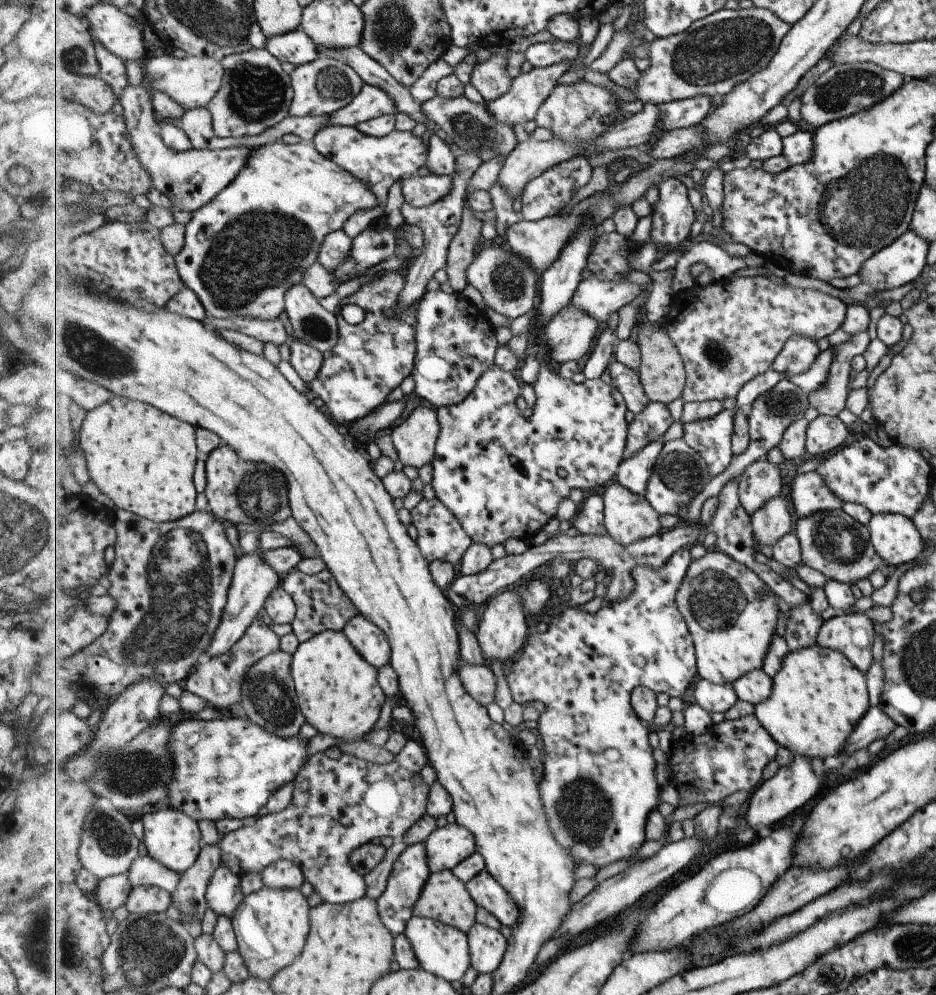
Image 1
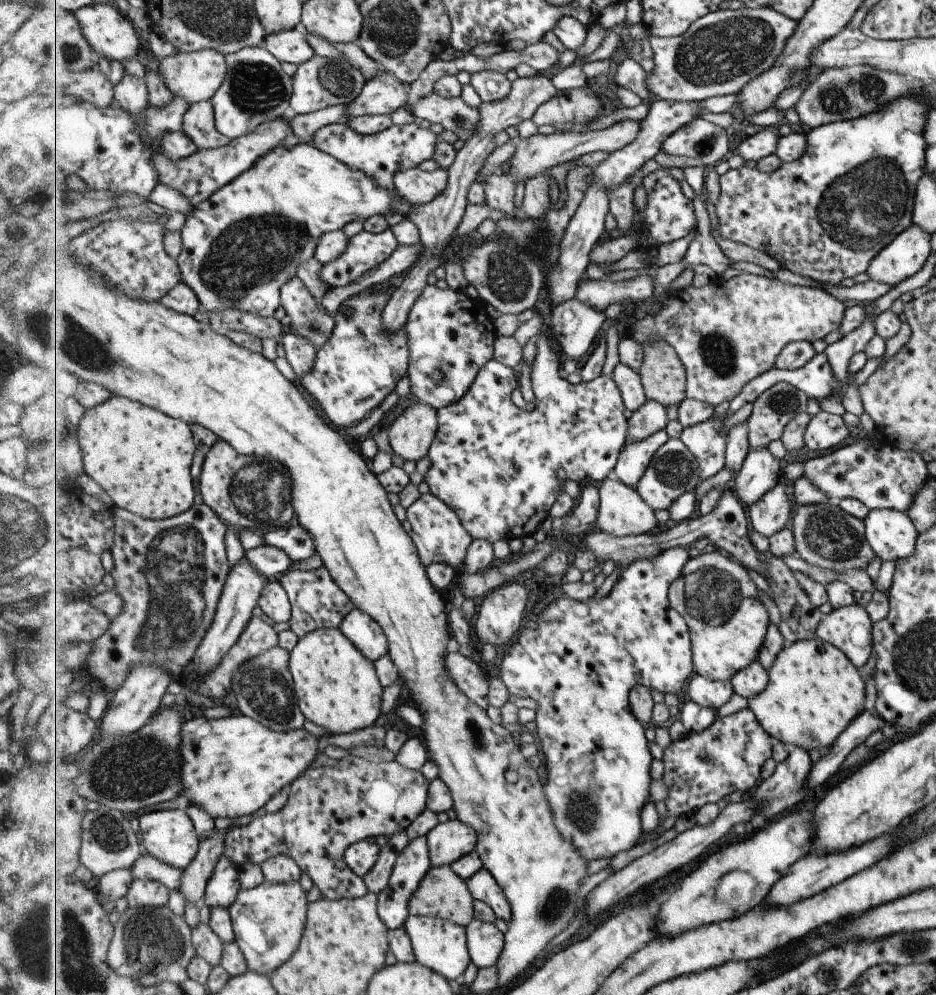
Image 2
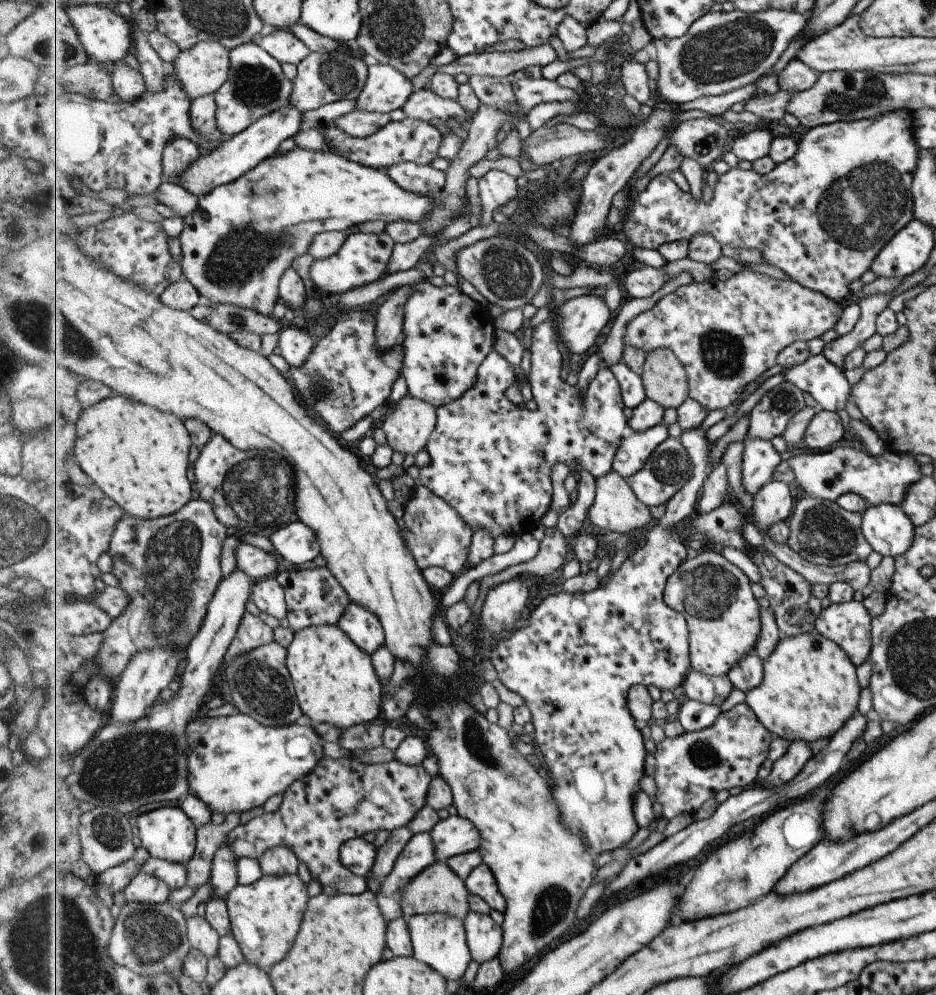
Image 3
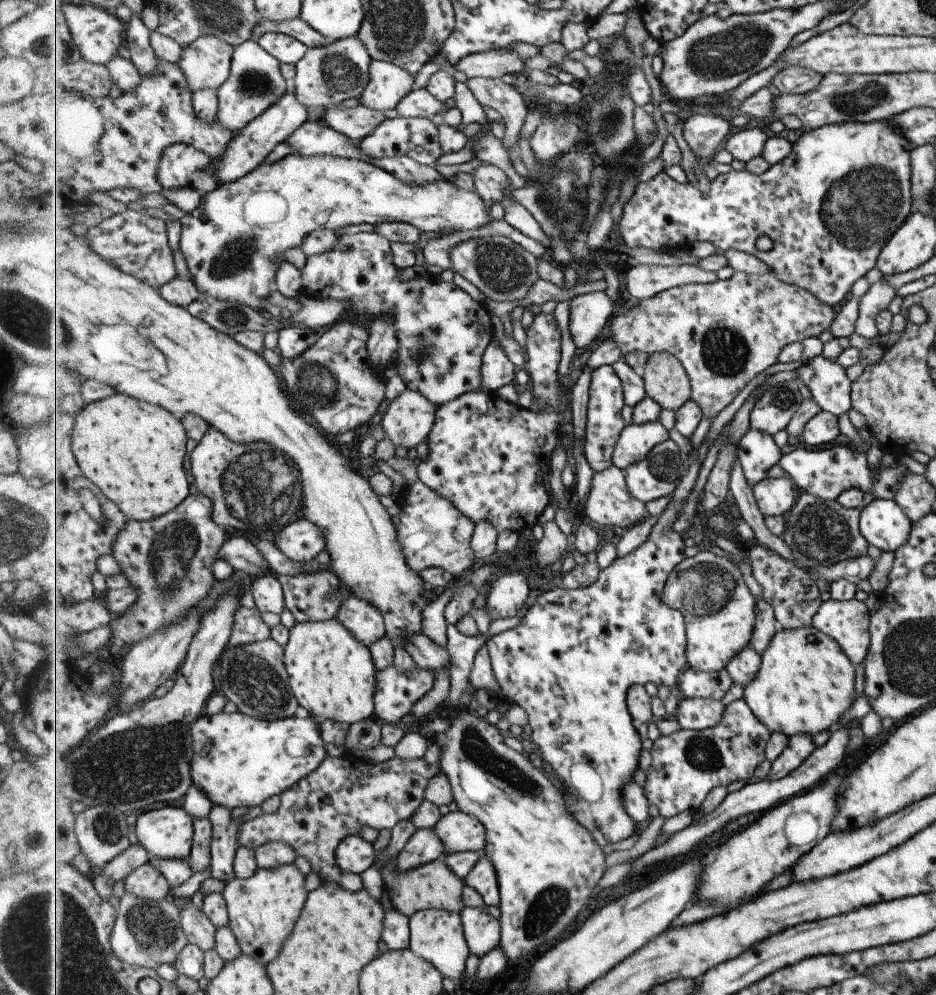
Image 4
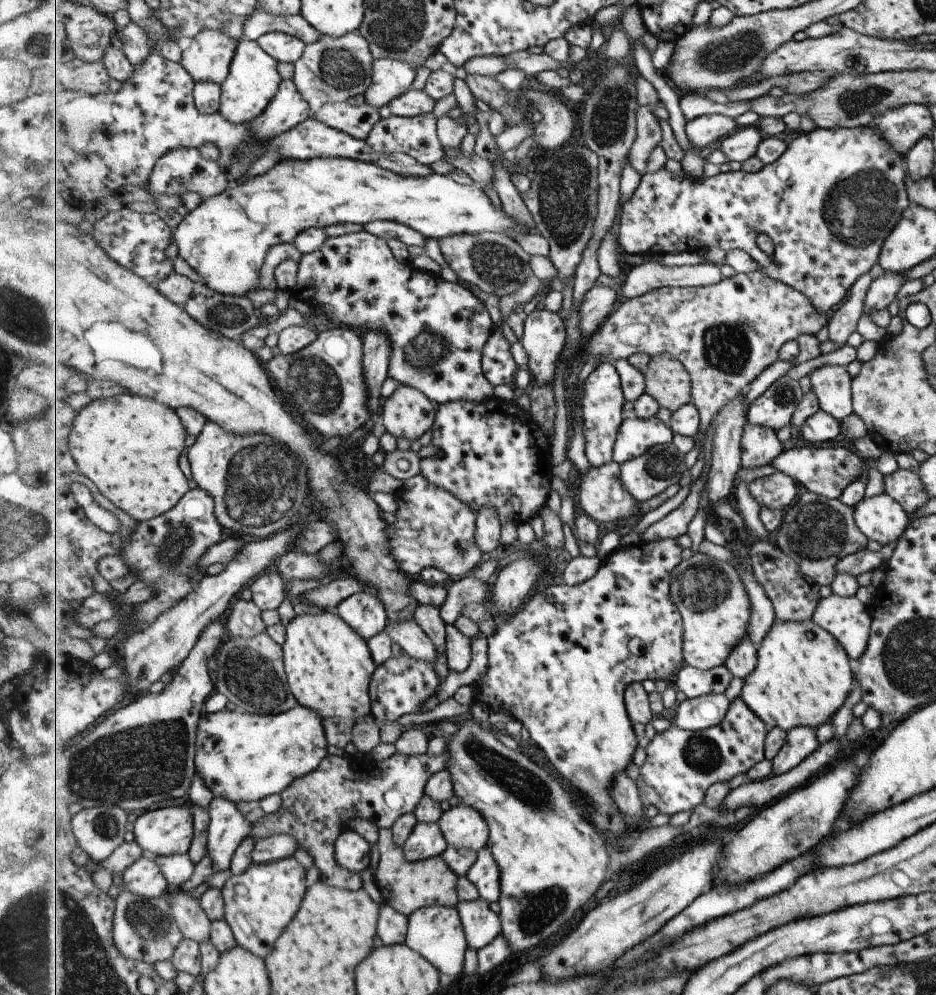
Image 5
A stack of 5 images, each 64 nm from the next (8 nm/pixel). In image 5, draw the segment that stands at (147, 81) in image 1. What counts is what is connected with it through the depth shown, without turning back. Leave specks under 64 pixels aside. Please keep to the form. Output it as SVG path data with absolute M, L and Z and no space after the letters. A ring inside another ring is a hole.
M206 29L193 40L189 48L184 50L180 64L191 74L195 82L208 81L222 85L225 80L228 80L238 44L236 39L228 36L225 32Z

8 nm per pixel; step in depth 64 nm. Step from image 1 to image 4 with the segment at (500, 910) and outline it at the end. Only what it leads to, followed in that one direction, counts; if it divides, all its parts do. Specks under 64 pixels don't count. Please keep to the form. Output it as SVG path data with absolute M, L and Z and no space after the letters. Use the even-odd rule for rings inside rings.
M485 851L480 852L480 860L467 876L465 884L479 892L487 906L500 907L500 878Z

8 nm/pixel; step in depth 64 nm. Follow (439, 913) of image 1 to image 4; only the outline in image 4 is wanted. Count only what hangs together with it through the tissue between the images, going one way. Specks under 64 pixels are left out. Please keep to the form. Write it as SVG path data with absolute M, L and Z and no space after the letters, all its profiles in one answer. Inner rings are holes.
M444 858L416 867L412 871L400 871L397 860L389 861L388 866L382 868L381 874L384 889L387 893L391 892L393 908L409 918L417 912L433 909L461 914L466 907L463 898L465 880L449 868Z

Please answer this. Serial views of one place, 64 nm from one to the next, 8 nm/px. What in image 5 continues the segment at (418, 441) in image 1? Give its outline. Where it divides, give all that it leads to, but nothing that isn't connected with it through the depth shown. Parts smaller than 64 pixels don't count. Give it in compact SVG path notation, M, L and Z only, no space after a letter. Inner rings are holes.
M400 385L383 401L380 416L386 430L397 439L417 440L433 428L439 407L412 385Z

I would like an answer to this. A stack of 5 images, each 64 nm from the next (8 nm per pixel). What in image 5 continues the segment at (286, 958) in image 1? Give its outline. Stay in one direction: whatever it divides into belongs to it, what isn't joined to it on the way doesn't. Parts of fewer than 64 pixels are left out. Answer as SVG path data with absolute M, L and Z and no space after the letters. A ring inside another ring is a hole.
M295 858L282 859L271 863L255 863L246 869L245 872L237 876L231 875L225 882L222 890L225 906L225 920L231 926L236 942L241 947L259 957L271 955L276 941L287 930L288 925L295 919L297 912L300 912L307 888L307 872Z

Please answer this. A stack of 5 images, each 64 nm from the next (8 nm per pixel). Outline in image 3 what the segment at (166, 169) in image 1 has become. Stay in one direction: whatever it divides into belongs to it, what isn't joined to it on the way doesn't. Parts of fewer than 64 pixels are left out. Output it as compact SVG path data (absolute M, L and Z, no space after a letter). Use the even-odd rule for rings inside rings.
M115 63L111 74L115 93L123 101L138 100L147 90L142 73L129 64ZM290 100L283 109L274 111L253 122L240 135L229 137L214 152L204 152L198 162L184 173L182 180L177 184L201 198L220 185L238 181L239 178L256 168L261 162L264 162L267 158L272 158L287 138L295 138L302 130L304 114L296 109Z

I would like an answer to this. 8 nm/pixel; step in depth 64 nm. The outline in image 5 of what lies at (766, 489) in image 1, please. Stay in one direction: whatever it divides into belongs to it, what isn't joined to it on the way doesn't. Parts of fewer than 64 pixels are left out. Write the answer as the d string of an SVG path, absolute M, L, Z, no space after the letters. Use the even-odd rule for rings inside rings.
M749 423L742 441L742 467L771 465L785 451L777 432L770 427Z

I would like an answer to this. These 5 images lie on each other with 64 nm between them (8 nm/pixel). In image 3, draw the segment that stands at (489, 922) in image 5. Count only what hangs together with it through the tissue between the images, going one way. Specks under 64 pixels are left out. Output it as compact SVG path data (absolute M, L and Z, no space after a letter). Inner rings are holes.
M475 912L464 919L468 946L477 963L485 963L499 956L504 942L504 931L489 914Z

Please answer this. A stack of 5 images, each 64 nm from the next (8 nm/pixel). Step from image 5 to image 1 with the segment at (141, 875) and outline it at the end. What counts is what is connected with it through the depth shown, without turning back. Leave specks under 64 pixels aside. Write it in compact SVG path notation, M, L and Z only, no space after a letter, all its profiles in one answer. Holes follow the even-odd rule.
M133 887L128 902L130 913L141 915L163 913L172 905L172 894L158 887Z

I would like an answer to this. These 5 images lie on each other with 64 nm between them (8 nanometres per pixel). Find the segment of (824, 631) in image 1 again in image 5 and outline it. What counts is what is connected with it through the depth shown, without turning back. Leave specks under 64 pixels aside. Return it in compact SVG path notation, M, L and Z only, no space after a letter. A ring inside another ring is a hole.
M833 594L820 598L813 610L813 623L831 633L853 661L867 648L869 614L865 606L853 597L839 597Z

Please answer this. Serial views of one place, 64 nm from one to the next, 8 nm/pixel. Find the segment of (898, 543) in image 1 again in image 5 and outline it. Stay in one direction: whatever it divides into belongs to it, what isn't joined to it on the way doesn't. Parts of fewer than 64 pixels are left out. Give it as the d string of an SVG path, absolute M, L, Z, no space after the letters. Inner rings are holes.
M884 493L863 498L853 506L853 520L867 539L882 546L896 542L908 524L908 516L899 504Z

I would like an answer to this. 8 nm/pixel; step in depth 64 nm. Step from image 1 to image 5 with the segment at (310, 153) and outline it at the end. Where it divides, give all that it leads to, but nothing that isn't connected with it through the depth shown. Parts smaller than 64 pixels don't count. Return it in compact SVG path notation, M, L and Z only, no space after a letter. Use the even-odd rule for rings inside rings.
M317 158L305 161L288 161L287 163L278 162L270 171L268 170L260 176L251 178L239 184L237 187L231 184L223 194L209 198L195 211L191 211L189 214L185 215L184 220L174 232L173 241L177 245L178 256L186 261L189 267L193 268L195 272L203 277L205 285L209 286L213 291L223 295L246 296L249 290L260 288L260 280L263 279L261 278L261 272L263 272L263 266L268 253L273 247L280 243L294 243L296 237L309 228L316 227L322 229L325 228L325 226L345 223L365 225L366 223L371 223L373 221L396 221L421 232L427 239L443 239L459 234L481 235L485 232L507 235L508 237L521 237L522 235L530 233L530 228L527 225L520 223L517 219L513 219L509 216L502 204L500 208L495 208L495 204L489 200L489 196L487 196L482 188L476 183L473 183L471 186L461 186L461 184L457 184L453 178L449 178L447 175L441 176L441 174L430 173L429 175L421 177L404 176L385 169L376 163L341 158Z

